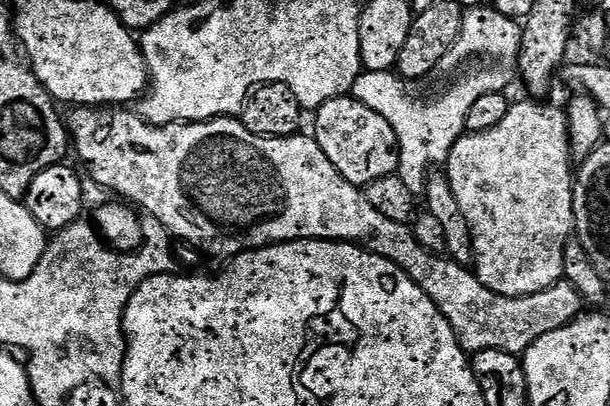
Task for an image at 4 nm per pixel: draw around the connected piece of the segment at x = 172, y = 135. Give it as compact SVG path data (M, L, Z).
M77 107L70 111L73 112L67 115L67 126L71 143L75 155L77 151L78 157L85 162L92 182L98 183L106 192L114 191L117 194L114 196L136 205L145 215L153 215L149 217L162 223L174 240L182 239L224 261L232 260L233 256L242 255L244 251L271 247L274 243L293 243L297 239L358 244L372 255L383 257L406 271L448 317L459 345L467 353L499 349L503 353L524 356L525 350L535 345L543 333L563 329L563 325L582 314L581 294L570 283L562 281L539 293L507 297L487 289L468 266L444 254L423 249L406 224L383 217L383 213L367 201L364 190L338 173L312 134L298 133L288 135L286 139L259 137L248 131L237 117L206 119L199 123L182 121L154 127L140 114L132 115L129 109L114 110L117 111L114 115L108 115L108 110L91 107Z

